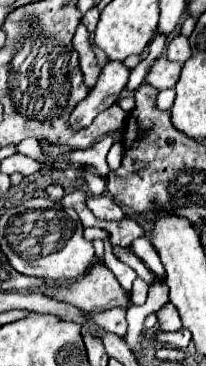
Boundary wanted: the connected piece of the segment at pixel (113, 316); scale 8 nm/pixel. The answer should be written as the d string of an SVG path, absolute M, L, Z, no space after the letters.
M113 308L107 312L87 312L89 320L93 320L97 326L101 326L107 332L113 332L117 336L127 334L127 320L125 320L125 308Z

